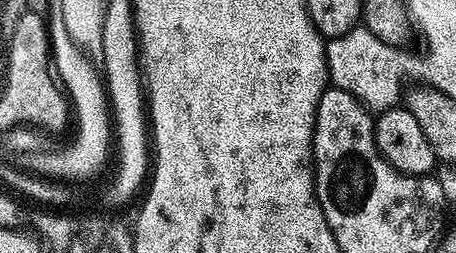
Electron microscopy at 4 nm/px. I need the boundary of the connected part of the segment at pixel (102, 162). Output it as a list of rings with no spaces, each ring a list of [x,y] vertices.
[[[69,35],[68,41],[58,39],[58,48],[52,52],[52,67],[72,104],[72,115],[78,118],[78,136],[74,139],[71,147],[64,146],[57,149],[53,155],[42,155],[36,152],[34,157],[27,159],[27,167],[42,171],[43,174],[54,175],[63,179],[97,180],[97,175],[106,167],[106,158],[112,155],[112,108],[108,102],[108,88],[100,74],[99,68],[92,62],[90,56],[85,55],[76,41]]]

